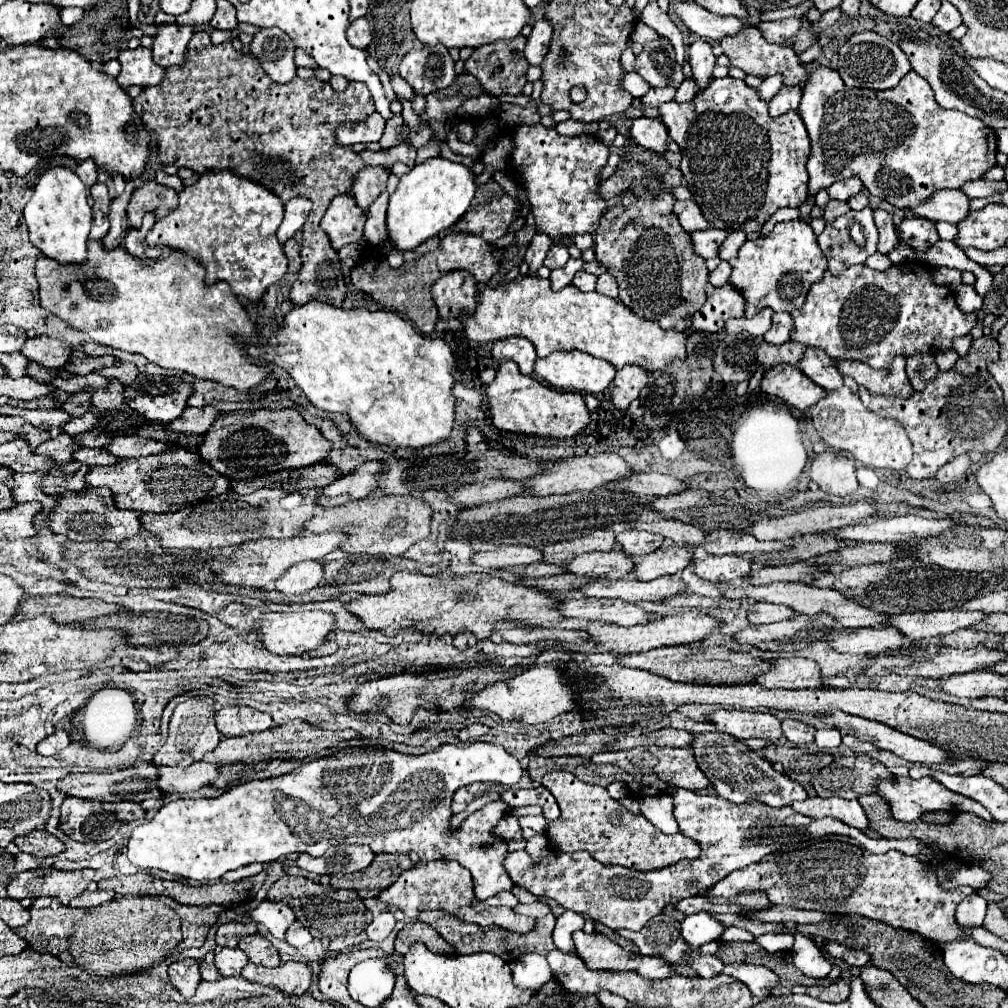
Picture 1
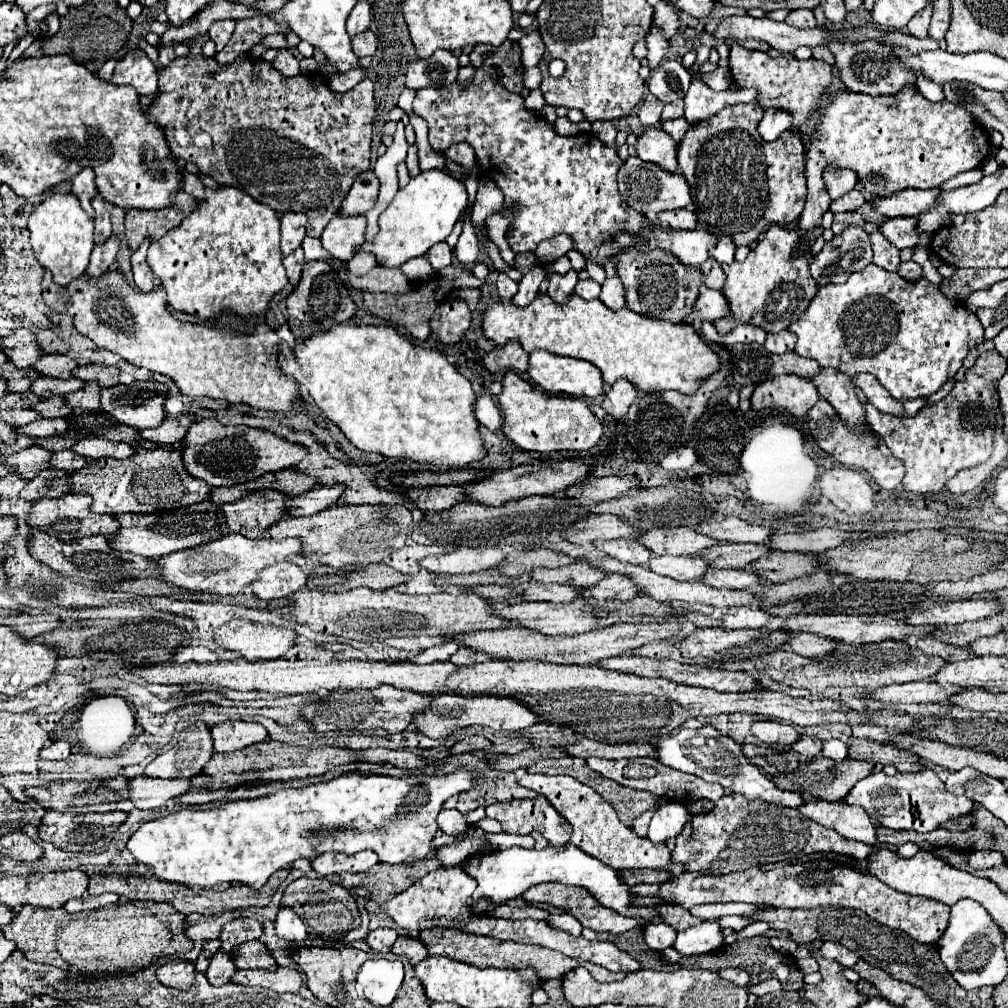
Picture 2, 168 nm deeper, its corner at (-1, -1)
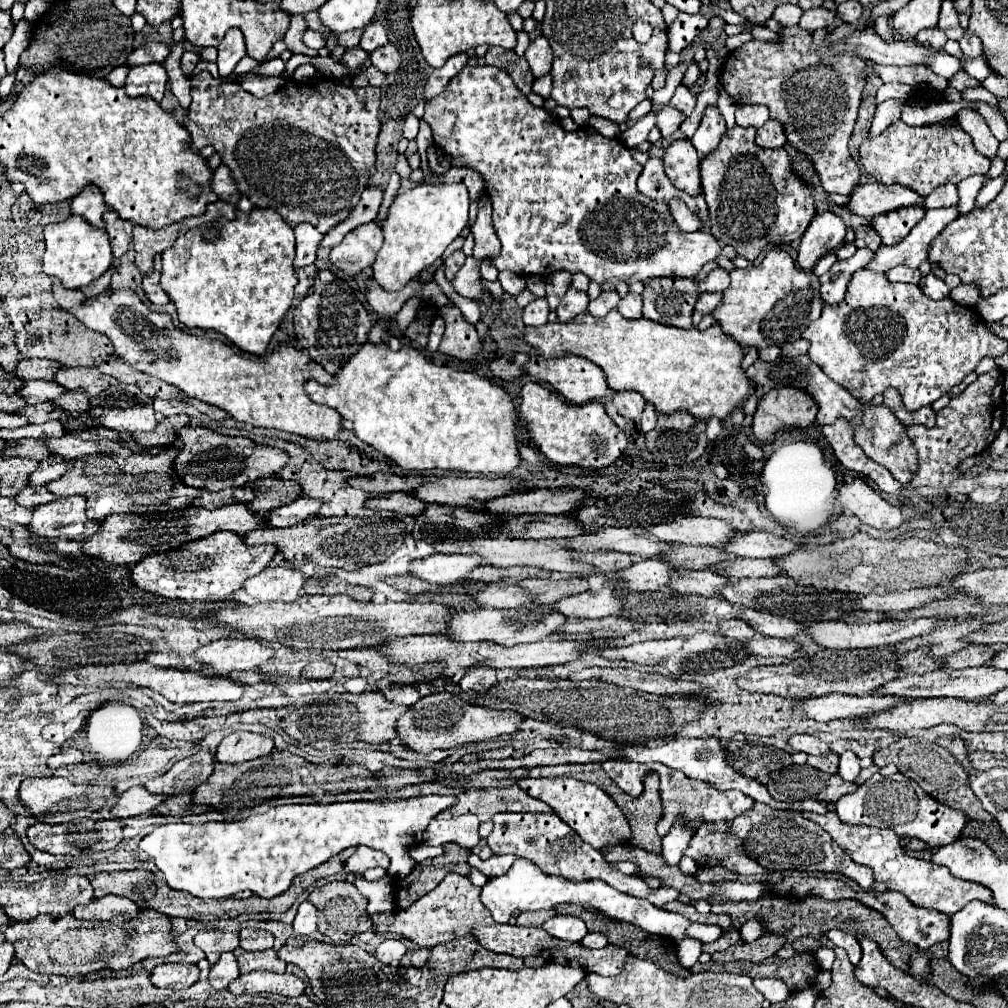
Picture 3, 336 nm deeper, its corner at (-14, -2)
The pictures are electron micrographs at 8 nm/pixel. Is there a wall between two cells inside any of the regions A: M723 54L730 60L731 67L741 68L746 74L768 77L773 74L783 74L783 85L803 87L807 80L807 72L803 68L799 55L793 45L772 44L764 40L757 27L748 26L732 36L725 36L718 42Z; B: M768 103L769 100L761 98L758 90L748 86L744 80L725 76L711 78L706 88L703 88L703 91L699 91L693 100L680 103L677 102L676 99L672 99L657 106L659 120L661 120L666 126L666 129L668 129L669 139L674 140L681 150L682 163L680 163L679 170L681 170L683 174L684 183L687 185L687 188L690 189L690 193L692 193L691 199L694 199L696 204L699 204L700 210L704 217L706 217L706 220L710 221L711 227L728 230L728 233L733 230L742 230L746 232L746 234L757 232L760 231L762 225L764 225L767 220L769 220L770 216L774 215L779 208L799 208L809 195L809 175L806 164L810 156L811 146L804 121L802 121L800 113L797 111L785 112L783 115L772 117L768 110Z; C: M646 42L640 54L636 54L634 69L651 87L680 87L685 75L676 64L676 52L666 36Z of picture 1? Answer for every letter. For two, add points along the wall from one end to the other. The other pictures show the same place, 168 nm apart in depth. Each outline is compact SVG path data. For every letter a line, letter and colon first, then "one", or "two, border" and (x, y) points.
A: one
B: one
C: one

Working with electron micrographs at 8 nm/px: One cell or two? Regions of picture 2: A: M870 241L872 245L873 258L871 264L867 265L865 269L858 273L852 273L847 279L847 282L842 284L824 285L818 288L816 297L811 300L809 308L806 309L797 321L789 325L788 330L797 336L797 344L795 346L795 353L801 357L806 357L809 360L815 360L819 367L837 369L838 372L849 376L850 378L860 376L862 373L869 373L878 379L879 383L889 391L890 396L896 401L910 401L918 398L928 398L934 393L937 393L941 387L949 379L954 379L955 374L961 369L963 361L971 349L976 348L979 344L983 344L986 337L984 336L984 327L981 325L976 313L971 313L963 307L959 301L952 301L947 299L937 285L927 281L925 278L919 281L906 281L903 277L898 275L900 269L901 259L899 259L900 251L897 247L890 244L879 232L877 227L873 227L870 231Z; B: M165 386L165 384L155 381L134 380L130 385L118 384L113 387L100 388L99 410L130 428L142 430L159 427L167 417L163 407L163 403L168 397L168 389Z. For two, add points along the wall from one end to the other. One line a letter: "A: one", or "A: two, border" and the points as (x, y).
A: two, border (871, 262), (886, 271), (897, 273)
B: one

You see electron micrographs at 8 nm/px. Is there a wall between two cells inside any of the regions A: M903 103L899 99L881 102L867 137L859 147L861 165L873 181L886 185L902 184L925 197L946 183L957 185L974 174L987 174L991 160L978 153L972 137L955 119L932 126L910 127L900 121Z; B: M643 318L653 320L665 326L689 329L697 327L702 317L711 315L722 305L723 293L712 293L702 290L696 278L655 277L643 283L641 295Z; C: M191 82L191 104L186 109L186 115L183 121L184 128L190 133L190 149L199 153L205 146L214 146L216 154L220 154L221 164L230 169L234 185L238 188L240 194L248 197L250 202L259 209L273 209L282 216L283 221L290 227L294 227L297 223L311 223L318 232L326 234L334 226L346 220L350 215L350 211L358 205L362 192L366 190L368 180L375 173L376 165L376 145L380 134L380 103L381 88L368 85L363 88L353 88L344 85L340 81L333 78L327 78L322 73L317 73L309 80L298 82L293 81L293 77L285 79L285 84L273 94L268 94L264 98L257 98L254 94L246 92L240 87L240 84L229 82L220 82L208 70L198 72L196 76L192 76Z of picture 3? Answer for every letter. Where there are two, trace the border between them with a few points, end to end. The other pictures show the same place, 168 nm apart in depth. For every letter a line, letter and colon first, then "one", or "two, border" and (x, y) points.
A: two, border (899, 121), (894, 121), (874, 137), (867, 135)
B: two, border (702, 290), (692, 310), (693, 326)
C: one

